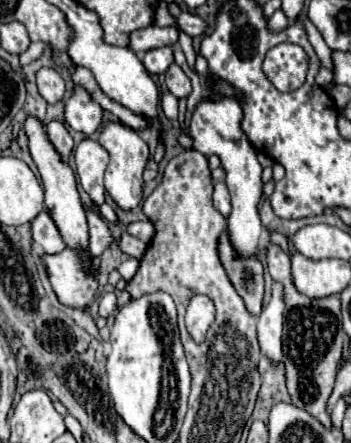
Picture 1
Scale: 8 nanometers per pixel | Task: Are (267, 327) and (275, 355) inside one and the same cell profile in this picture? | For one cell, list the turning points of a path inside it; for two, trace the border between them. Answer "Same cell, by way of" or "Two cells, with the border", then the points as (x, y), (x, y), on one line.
Same cell, by way of (271, 341)

